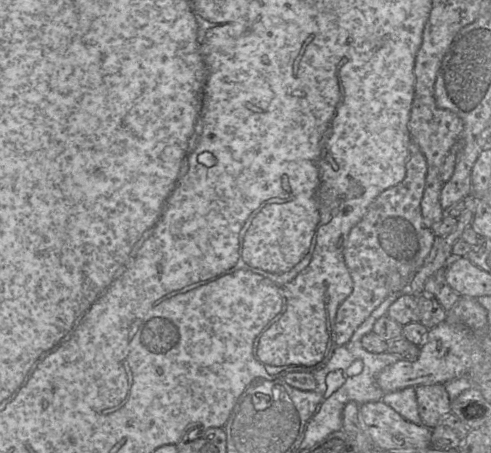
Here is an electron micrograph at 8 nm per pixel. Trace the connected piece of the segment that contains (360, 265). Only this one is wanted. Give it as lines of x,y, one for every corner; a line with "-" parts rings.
411,142
405,177
382,191
351,228
343,255
353,289
336,312
334,331
337,347
349,342
355,330
390,295
389,276
398,273
401,277
414,277
429,255
435,235
424,225
421,211
426,173
426,158
419,147

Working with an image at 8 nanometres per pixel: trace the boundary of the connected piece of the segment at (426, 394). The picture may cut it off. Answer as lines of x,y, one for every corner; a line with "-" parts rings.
443,384
414,387
422,425
433,429
450,410
450,398

